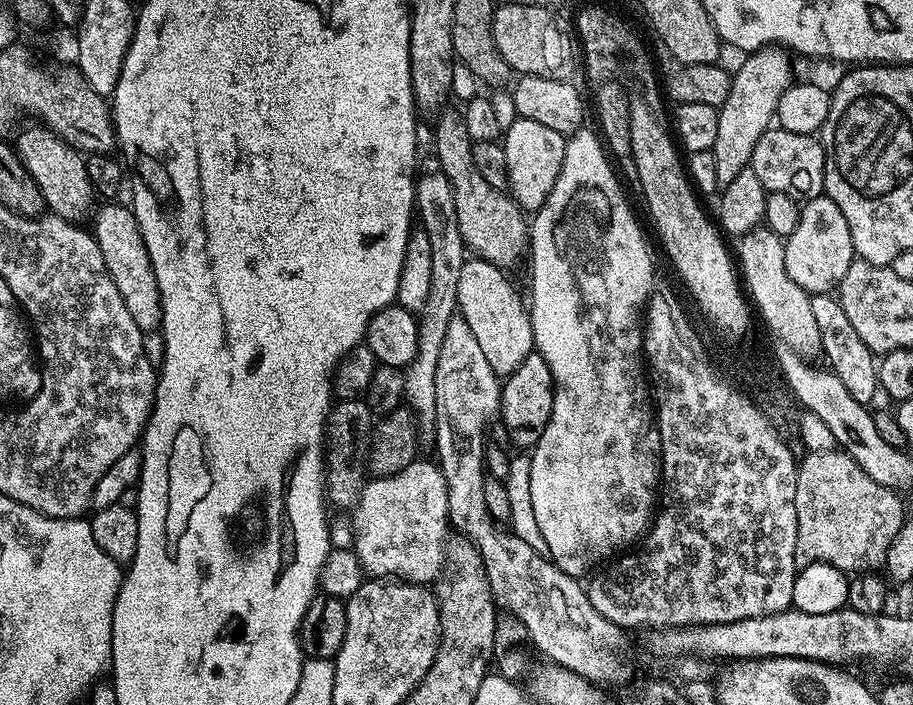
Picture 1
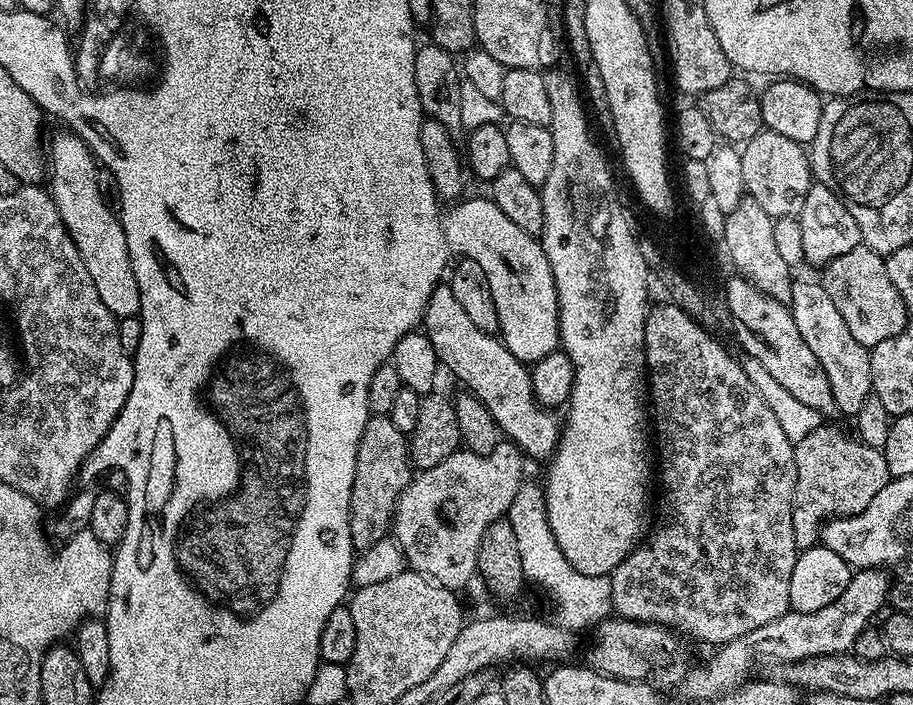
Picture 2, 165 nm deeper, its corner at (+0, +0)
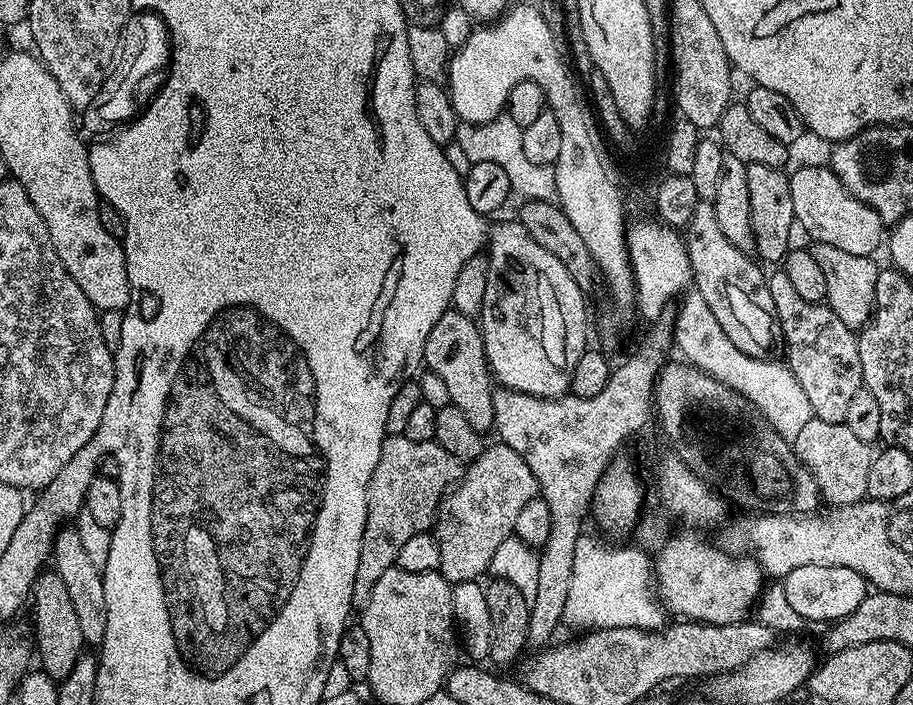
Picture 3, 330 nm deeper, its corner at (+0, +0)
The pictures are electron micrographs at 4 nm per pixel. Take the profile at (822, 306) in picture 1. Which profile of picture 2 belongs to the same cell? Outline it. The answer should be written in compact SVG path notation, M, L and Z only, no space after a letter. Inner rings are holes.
M797 279L792 286L790 307L798 334L802 334L806 346L810 346L814 358L818 358L818 366L826 372L830 394L834 394L836 412L854 418L858 410L862 410L862 402L873 395L871 351L864 348L862 342L857 342L854 334L850 334L846 321L842 319L842 314L838 314L838 306L834 306L830 294L826 294L823 283Z

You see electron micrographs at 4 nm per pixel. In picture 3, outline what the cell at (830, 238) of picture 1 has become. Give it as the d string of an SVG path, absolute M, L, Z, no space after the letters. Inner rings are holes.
M808 164L789 175L790 198L794 198L795 223L804 227L804 232L818 244L834 246L846 250L846 254L872 256L875 248L881 247L886 236L886 226L858 198L854 198L842 186L839 178L832 173L831 167L820 164Z

